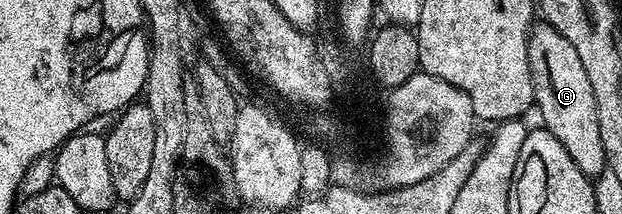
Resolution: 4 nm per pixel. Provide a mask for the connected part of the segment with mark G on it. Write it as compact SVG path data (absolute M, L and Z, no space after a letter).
M541 20L529 31L527 60L533 77L533 101L535 110L541 113L544 129L552 132L555 140L567 148L567 156L579 164L583 173L596 176L605 174L603 140L599 140L599 115L595 112L595 92L591 92L591 80L583 69L583 60L571 42L559 36L548 22Z

